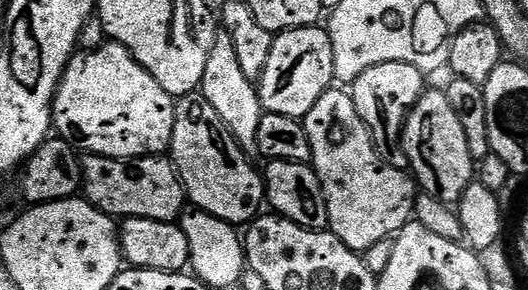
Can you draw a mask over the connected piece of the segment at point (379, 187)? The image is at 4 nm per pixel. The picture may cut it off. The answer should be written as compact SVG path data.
M331 86L320 102L312 106L304 123L312 167L320 178L324 202L328 202L329 231L340 238L344 246L361 254L368 246L397 236L405 224L411 223L416 181L409 171L388 166L380 158L349 91Z

